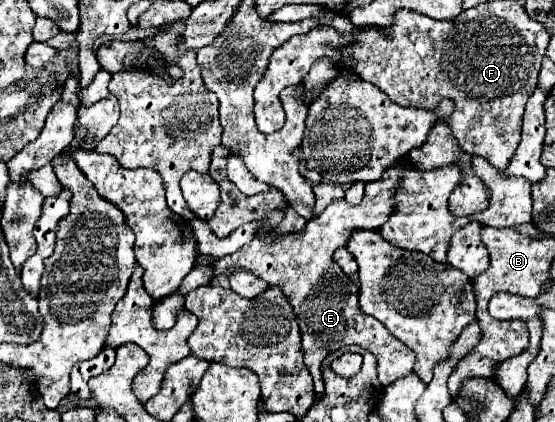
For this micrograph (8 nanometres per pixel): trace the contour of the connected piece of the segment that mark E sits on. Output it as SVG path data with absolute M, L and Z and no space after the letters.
M398 165L386 169L380 181L372 181L370 185L366 185L366 195L360 205L354 207L346 203L346 199L332 201L322 215L308 221L304 231L280 237L274 243L254 239L230 257L214 263L214 275L234 269L246 269L266 283L282 287L282 291L288 295L290 305L294 307L300 325L304 363L314 377L316 399L324 393L322 361L328 353L334 353L346 345L360 345L378 359L378 379L384 387L412 373L414 353L394 335L390 335L380 321L360 311L358 285L332 261L332 253L338 247L346 245L354 229L376 231L382 227L382 223L386 223L386 217L390 217L390 209L394 209L394 185L398 185Z

